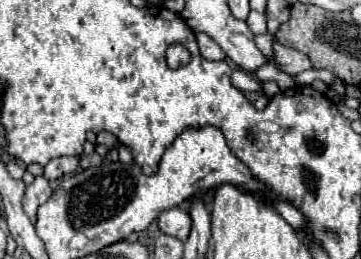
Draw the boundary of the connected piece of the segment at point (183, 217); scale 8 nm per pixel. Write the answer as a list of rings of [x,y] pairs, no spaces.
[[[172,207],[172,209],[166,209],[158,217],[158,227],[160,227],[162,233],[172,235],[172,237],[184,241],[188,237],[188,233],[190,233],[192,219],[190,219],[190,215],[182,207]]]

